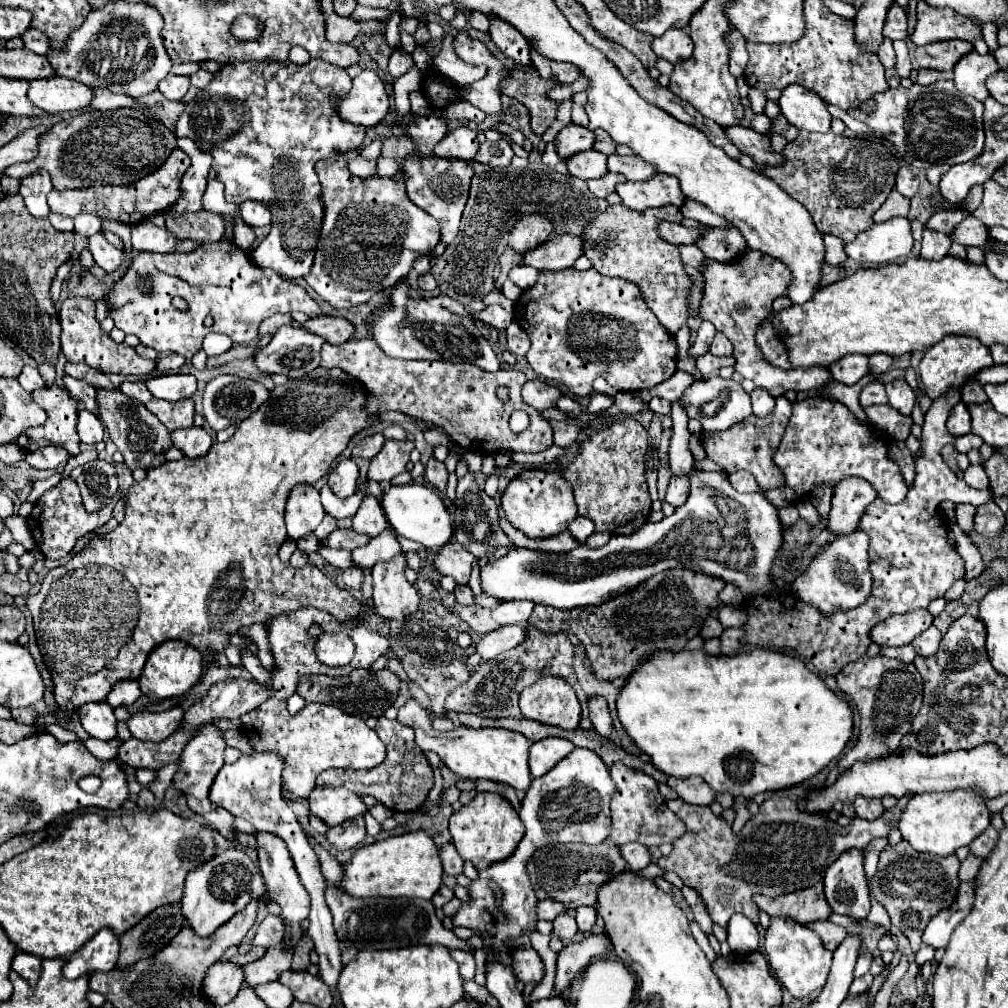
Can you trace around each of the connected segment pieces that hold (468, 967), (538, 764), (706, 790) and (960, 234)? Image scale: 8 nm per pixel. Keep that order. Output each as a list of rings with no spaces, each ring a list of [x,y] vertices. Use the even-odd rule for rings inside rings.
[[[449,949],[451,957],[459,963],[459,973],[463,979],[473,979],[475,977],[475,957],[469,951],[461,949]]]
[[[549,737],[549,739],[539,739],[531,745],[529,753],[529,767],[531,775],[539,777],[551,771],[563,757],[567,757],[573,751],[573,743],[567,739],[559,737]]]
[[[669,777],[669,785],[691,805],[711,805],[715,801],[715,791],[701,779],[675,779]]]
[[[967,217],[953,229],[949,239],[959,245],[965,245],[965,247],[967,245],[981,247],[987,241],[987,227],[983,223],[979,223],[977,217]]]

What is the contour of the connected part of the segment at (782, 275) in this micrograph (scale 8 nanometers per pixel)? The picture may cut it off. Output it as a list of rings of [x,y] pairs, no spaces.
[[[747,251],[747,259],[743,259],[743,263],[735,263],[735,267],[723,267],[723,263],[707,261],[707,271],[703,275],[705,275],[705,295],[701,303],[701,317],[711,321],[717,327],[717,331],[727,335],[729,341],[733,343],[733,357],[735,357],[733,369],[741,377],[751,379],[757,387],[767,389],[773,397],[779,397],[789,389],[819,391],[827,381],[831,381],[831,373],[825,367],[777,369],[763,359],[763,353],[755,343],[755,331],[761,319],[773,313],[771,303],[777,297],[787,295],[787,287],[791,283],[791,271],[787,265],[783,265],[779,259],[767,253]]]

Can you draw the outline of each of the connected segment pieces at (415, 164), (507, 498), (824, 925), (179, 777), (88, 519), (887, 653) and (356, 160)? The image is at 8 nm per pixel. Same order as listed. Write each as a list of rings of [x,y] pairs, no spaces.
[[[427,157],[427,159],[403,159],[403,171],[407,175],[407,195],[409,199],[433,215],[441,225],[441,241],[451,243],[459,231],[461,213],[465,209],[469,197],[469,183],[473,177],[473,167],[465,159],[441,159],[441,157]]]
[[[525,469],[511,479],[501,495],[501,509],[513,527],[531,537],[557,535],[577,517],[573,487],[559,473],[547,473],[541,469]]]
[[[815,921],[815,923],[809,923],[809,927],[815,927],[815,931],[819,931],[819,937],[823,939],[825,947],[831,951],[835,951],[839,947],[839,943],[847,937],[845,927],[833,925],[831,921]]]
[[[207,725],[207,727],[201,727],[199,733],[187,743],[185,751],[181,753],[181,767],[179,771],[175,773],[175,779],[173,779],[173,785],[187,797],[187,803],[191,807],[191,811],[195,811],[197,815],[201,815],[207,825],[211,825],[213,829],[221,831],[221,835],[231,841],[231,843],[237,843],[237,835],[235,835],[235,827],[233,827],[233,821],[235,817],[225,811],[223,807],[215,807],[209,799],[207,799],[207,791],[211,787],[211,779],[215,779],[215,775],[219,773],[219,769],[223,767],[223,751],[225,751],[227,743],[223,739],[223,731],[215,725]]]
[[[65,477],[59,485],[51,487],[49,491],[45,491],[45,493],[37,499],[37,503],[35,503],[31,515],[27,517],[27,525],[29,525],[29,529],[31,529],[31,535],[33,535],[33,539],[35,539],[37,547],[39,547],[39,551],[45,555],[45,559],[61,559],[61,557],[69,555],[69,551],[75,547],[75,543],[77,543],[83,535],[87,535],[87,533],[91,533],[91,531],[103,527],[103,525],[111,519],[113,505],[115,505],[115,501],[119,499],[119,495],[121,495],[121,493],[117,493],[117,495],[111,499],[111,503],[105,505],[101,511],[87,513],[85,507],[83,507],[83,503],[81,503],[79,487],[77,487],[77,483],[75,483],[71,477]]]
[[[909,645],[909,647],[883,647],[881,649],[881,655],[883,657],[889,657],[889,659],[899,659],[903,663],[911,663],[915,659],[915,649]]]
[[[361,155],[353,157],[349,165],[349,171],[353,175],[359,175],[359,177],[367,177],[367,175],[375,175],[375,167],[377,167],[377,159],[365,159]]]

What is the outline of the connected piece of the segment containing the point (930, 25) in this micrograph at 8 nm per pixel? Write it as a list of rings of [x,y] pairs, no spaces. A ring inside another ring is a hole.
[[[917,3],[917,25],[911,33],[913,45],[927,45],[935,41],[947,41],[947,39],[963,39],[975,45],[977,53],[987,53],[989,47],[983,39],[981,27],[971,23],[967,17],[955,15],[955,11],[939,9],[939,7],[927,7],[927,3]]]

